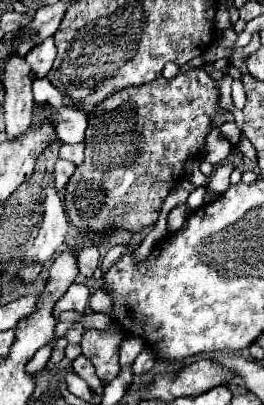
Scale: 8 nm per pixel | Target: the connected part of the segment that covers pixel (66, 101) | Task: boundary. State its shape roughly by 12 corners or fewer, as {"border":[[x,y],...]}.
{"border":[[47,79],[33,81],[37,103],[77,107]]}

